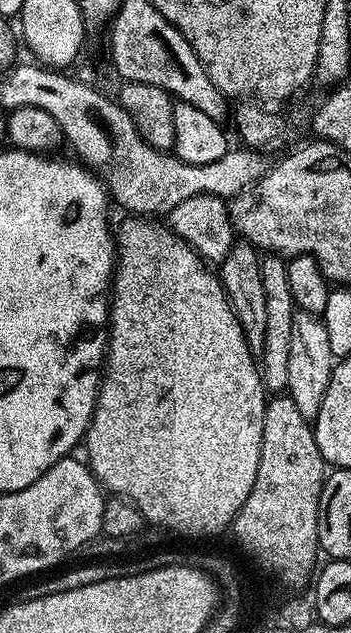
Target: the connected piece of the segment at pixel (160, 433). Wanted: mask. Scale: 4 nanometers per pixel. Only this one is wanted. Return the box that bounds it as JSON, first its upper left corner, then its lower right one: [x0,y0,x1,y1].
[83,218,267,536]

